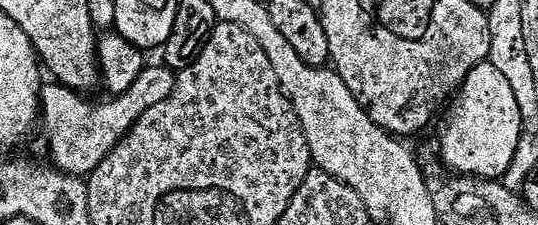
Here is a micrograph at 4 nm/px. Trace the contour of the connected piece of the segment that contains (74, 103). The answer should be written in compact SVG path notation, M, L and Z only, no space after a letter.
M166 66L159 68L144 67L143 73L133 82L133 86L121 96L116 96L110 102L112 104L86 104L82 100L80 93L74 88L67 88L58 82L44 83L41 88L41 128L47 131L47 144L51 147L51 156L54 167L60 172L67 173L68 176L90 177L101 166L101 162L107 159L108 154L115 149L119 141L127 135L127 132L135 125L136 121L157 102L165 102L169 94L173 94L175 89L176 73Z

